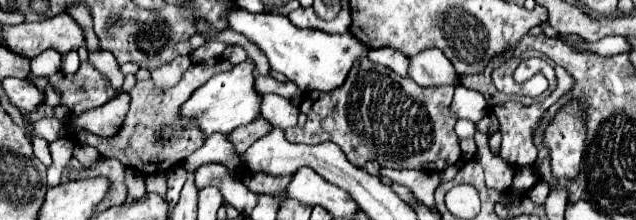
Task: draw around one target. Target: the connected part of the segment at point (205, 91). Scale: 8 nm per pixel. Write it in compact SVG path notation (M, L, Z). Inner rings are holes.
M245 60L233 70L213 76L205 86L201 86L181 108L183 116L199 118L199 128L211 136L211 132L229 134L239 126L253 122L261 114L261 94L255 90L255 62Z

